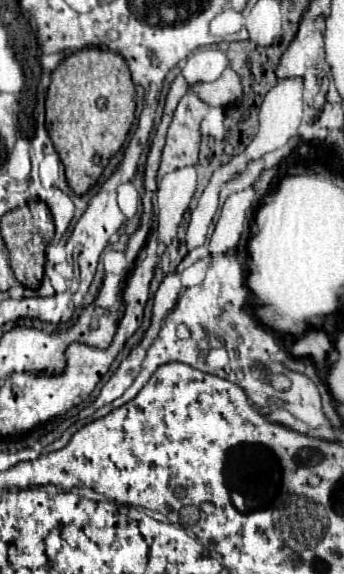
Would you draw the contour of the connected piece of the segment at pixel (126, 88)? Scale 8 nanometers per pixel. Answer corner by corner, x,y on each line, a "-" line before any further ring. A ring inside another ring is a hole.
84,48
68,56
50,74
46,94
46,130
66,168
66,182
76,196
86,194
102,176
104,166
122,148
136,112
136,88
126,60
110,50
-
106,96
108,108
98,110
96,98

